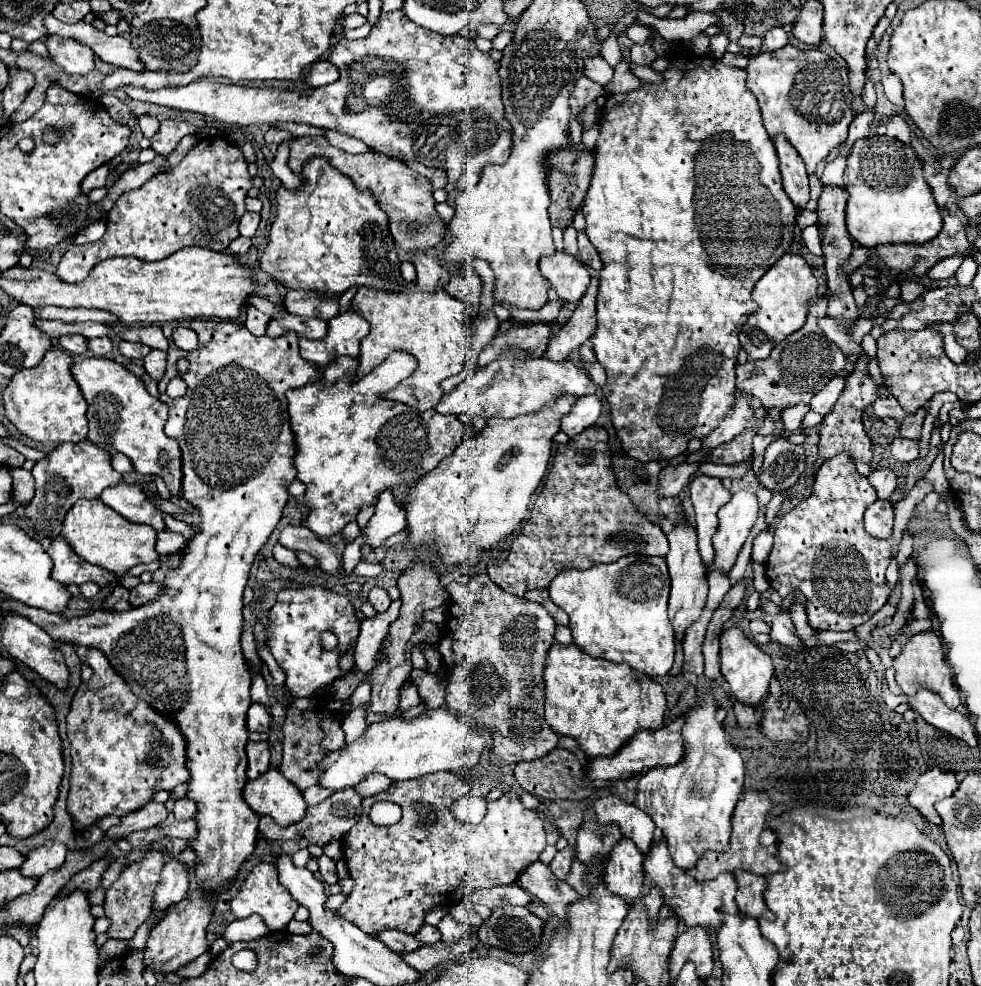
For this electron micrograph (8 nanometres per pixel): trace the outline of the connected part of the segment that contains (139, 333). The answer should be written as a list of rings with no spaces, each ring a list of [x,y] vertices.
[[[159,325],[133,327],[133,329],[125,331],[125,333],[121,333],[121,339],[139,341],[139,343],[149,345],[151,349],[163,349],[163,351],[167,351],[167,347],[169,347],[169,341],[167,341],[167,337],[163,335],[163,329],[161,329]]]

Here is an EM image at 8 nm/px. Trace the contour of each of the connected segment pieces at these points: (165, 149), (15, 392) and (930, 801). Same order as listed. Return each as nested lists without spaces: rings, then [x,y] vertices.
[[[173,119],[161,121],[159,131],[151,137],[151,147],[159,155],[169,155],[187,133],[195,133],[195,131],[197,129],[187,121],[173,121]]]
[[[49,349],[37,367],[13,375],[3,391],[3,405],[5,417],[21,435],[39,443],[79,443],[87,437],[87,401],[69,371],[71,363],[69,353]]]
[[[935,767],[917,777],[917,783],[907,795],[907,799],[923,817],[927,817],[935,825],[941,825],[941,817],[937,815],[933,805],[945,797],[951,797],[955,789],[957,789],[955,775]]]

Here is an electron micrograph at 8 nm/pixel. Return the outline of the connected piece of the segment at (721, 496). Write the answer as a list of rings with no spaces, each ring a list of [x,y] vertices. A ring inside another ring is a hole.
[[[697,475],[689,483],[691,503],[695,507],[695,529],[699,537],[699,553],[703,565],[709,567],[713,563],[713,535],[717,531],[717,511],[725,501],[729,501],[731,493],[721,485],[721,479]]]

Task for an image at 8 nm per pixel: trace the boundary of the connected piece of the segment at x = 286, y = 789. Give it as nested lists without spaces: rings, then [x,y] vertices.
[[[269,769],[257,779],[249,779],[243,789],[243,799],[259,815],[271,815],[279,825],[289,825],[305,815],[301,791],[289,783],[279,769]]]

